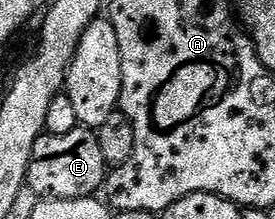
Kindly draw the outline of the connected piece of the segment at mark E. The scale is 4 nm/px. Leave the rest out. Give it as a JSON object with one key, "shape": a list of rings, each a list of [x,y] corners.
{"shape":[[[79,126],[72,133],[43,133],[30,158],[26,182],[42,199],[89,199],[103,190],[108,174],[100,141],[91,128]]]}

